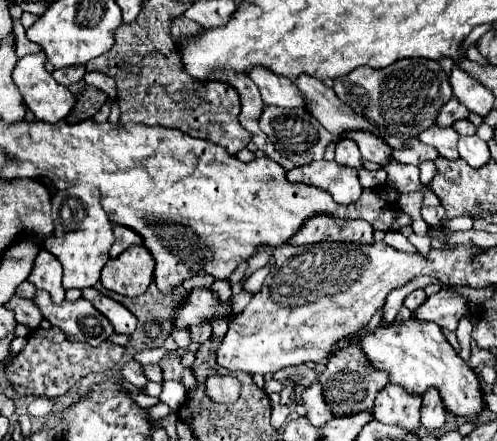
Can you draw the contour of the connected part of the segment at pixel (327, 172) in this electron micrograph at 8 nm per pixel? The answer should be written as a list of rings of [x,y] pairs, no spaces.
[[[319,160],[307,166],[293,168],[287,172],[287,178],[291,182],[303,182],[329,192],[337,204],[355,202],[363,192],[357,170],[349,166],[341,166],[333,160],[331,162]]]

